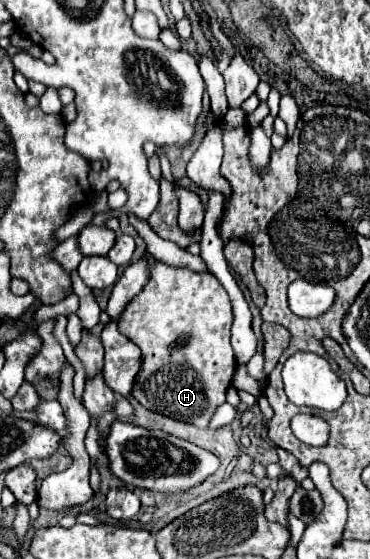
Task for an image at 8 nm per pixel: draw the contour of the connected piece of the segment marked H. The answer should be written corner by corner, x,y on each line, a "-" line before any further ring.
151,253
141,257
149,265
147,285
127,303
119,317
119,331
141,347
141,371
137,373
133,397
147,409
173,417
177,421
205,427
211,413
225,403
225,391
235,373
235,355
231,347
231,301
211,273
195,273
189,267
175,267
157,261

